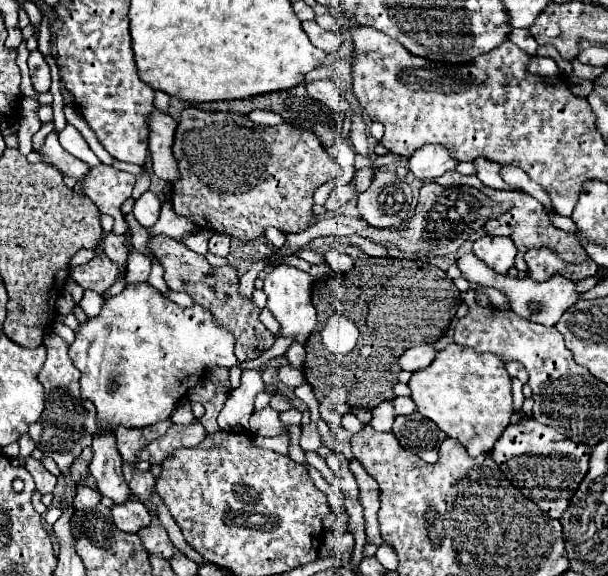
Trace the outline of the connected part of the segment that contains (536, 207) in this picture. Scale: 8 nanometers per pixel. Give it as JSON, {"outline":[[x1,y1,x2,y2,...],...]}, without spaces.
{"outline":[[447,171,447,173,441,175,439,179,435,179,435,183,443,185,443,187,461,187,461,185,467,185,467,187,479,189,481,193,485,193,485,195,487,195,489,199,493,199,493,201,513,201,513,203,515,203,515,207,513,207,509,213,505,213,505,215,501,215,501,217,495,217,495,219,489,219,483,229,485,229,485,233,491,235,491,237,505,235,505,237,511,237,511,239,513,239,513,243,515,243,515,247,517,247,517,257,515,257,515,267,517,267,517,271,527,271,527,265,525,265,525,261,523,261,523,255,525,255,529,249,533,249,533,247,549,247,549,249,553,249,555,253,559,253,561,259,565,259,565,261,569,261,569,263,581,263,581,261,587,259,587,253,583,251,583,247,581,247,581,243,577,241,577,237,571,235,571,233,565,233,565,231,561,231,561,229,557,229,557,227,551,223,549,215,545,213,543,205,541,205,539,201,535,201,531,195,521,193,521,191,495,191,495,189,483,185,475,175,467,177,467,175,461,175,461,173,457,173,457,171]]}

